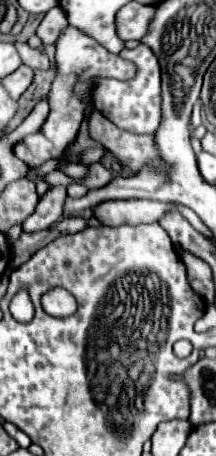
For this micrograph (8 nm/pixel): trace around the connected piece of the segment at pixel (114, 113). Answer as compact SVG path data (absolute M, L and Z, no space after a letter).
M140 43L136 49L122 49L120 57L130 59L132 63L136 63L138 67L138 75L136 79L130 81L116 81L116 79L94 79L92 81L92 103L94 107L98 107L98 111L102 115L106 115L106 119L110 119L118 129L130 131L130 133L154 133L160 125L160 65L158 59L154 57L154 53L150 51L150 47L146 47L144 43Z

